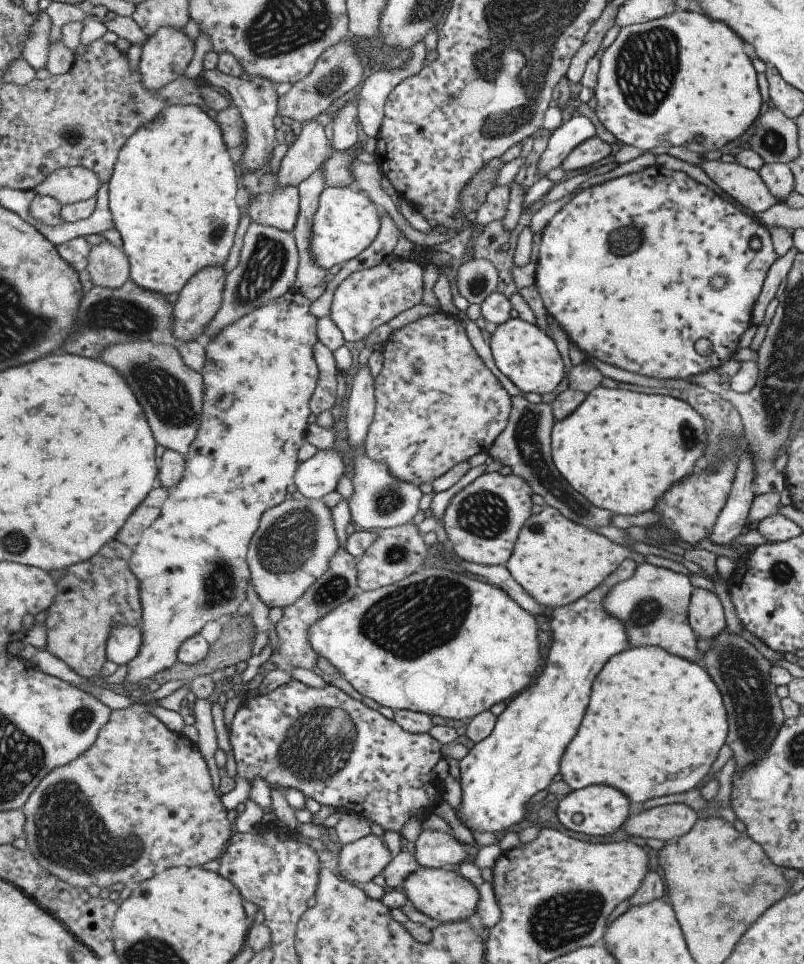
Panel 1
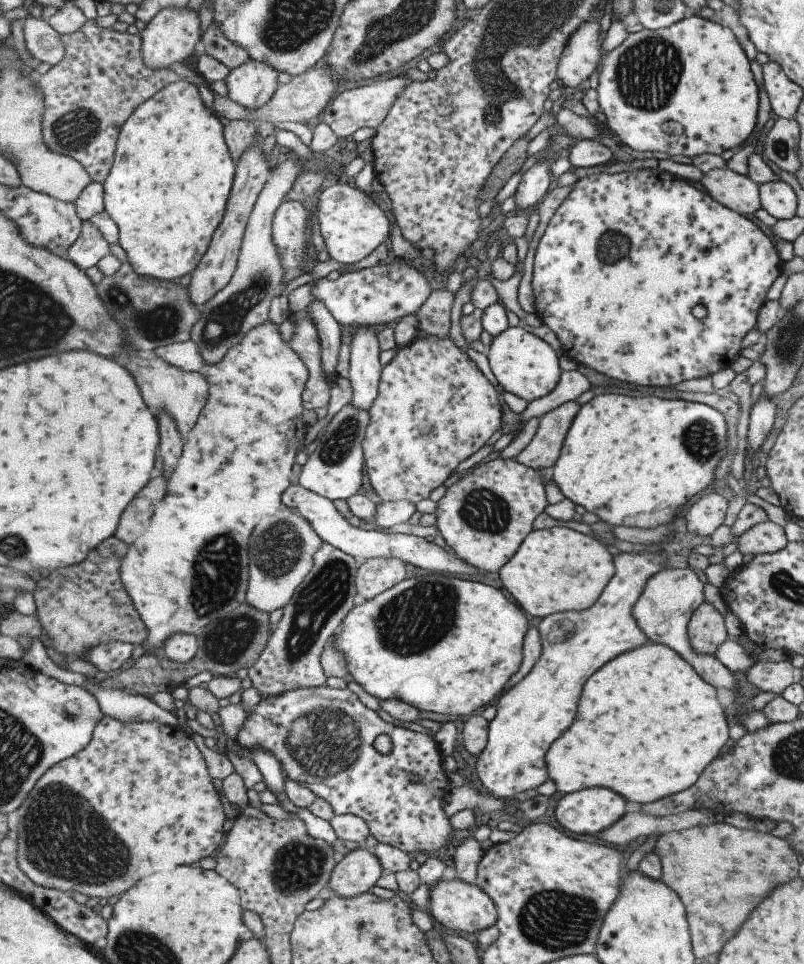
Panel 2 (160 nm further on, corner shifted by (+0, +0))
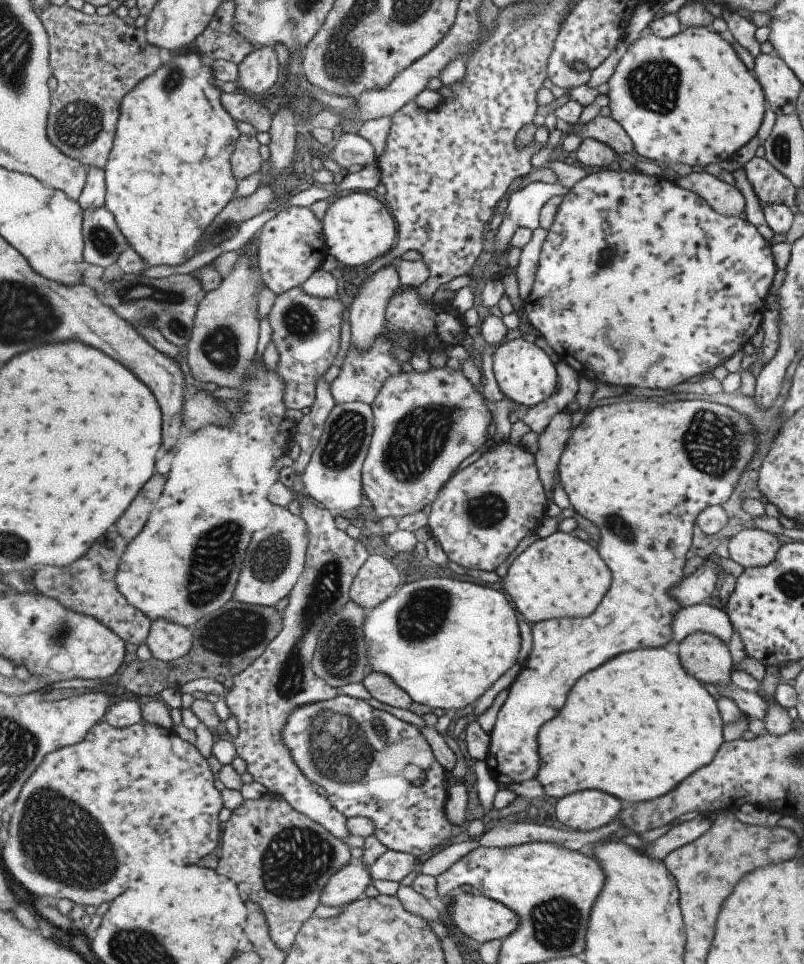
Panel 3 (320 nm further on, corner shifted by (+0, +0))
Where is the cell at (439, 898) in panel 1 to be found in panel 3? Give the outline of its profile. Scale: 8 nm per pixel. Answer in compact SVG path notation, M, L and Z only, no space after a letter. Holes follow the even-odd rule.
M462 892L451 893L452 900L448 907L450 921L459 929L465 937L472 938L475 942L484 942L497 939L503 940L518 927L516 914L504 904L481 895L479 892L464 894Z

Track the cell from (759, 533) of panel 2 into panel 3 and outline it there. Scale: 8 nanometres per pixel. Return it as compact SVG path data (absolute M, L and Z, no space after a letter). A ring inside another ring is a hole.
M743 529L728 540L728 558L744 569L764 567L772 561L784 539L761 529Z

